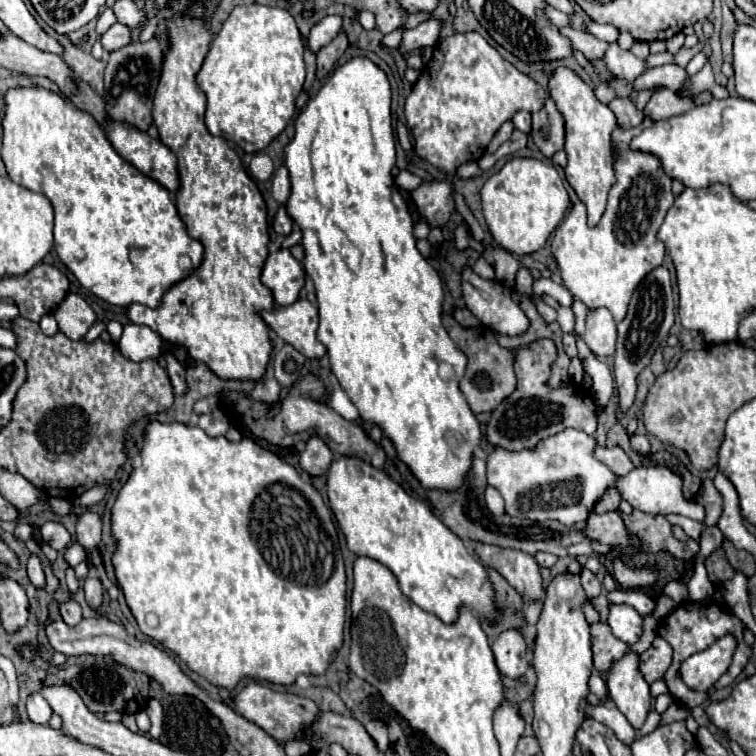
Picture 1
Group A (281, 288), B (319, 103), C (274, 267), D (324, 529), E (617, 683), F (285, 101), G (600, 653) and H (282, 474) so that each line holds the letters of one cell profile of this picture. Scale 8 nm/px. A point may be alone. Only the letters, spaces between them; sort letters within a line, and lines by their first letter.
A C
B
D H
E
F
G

